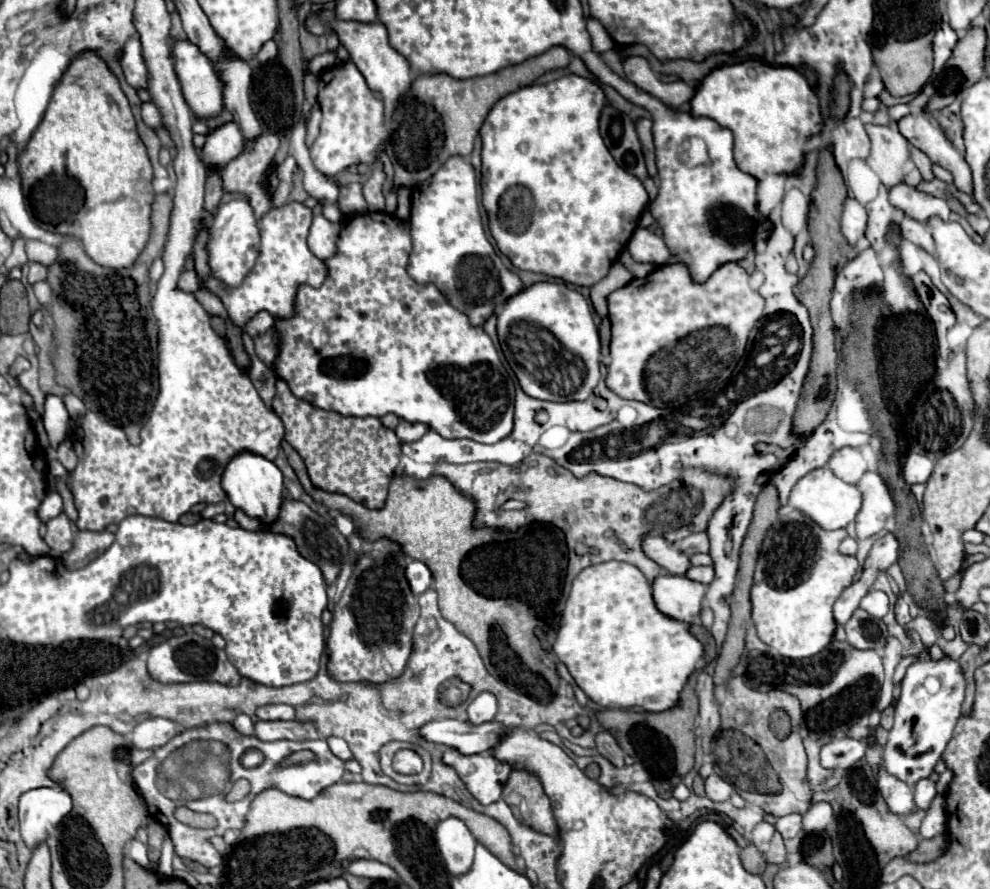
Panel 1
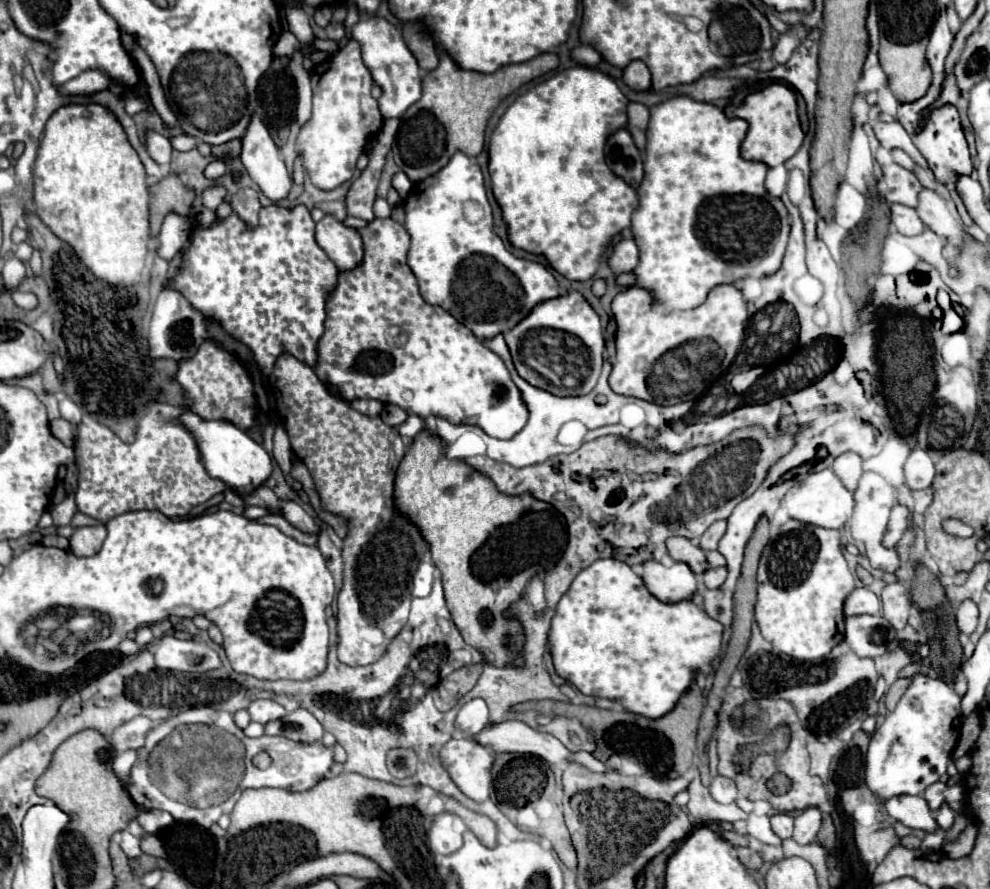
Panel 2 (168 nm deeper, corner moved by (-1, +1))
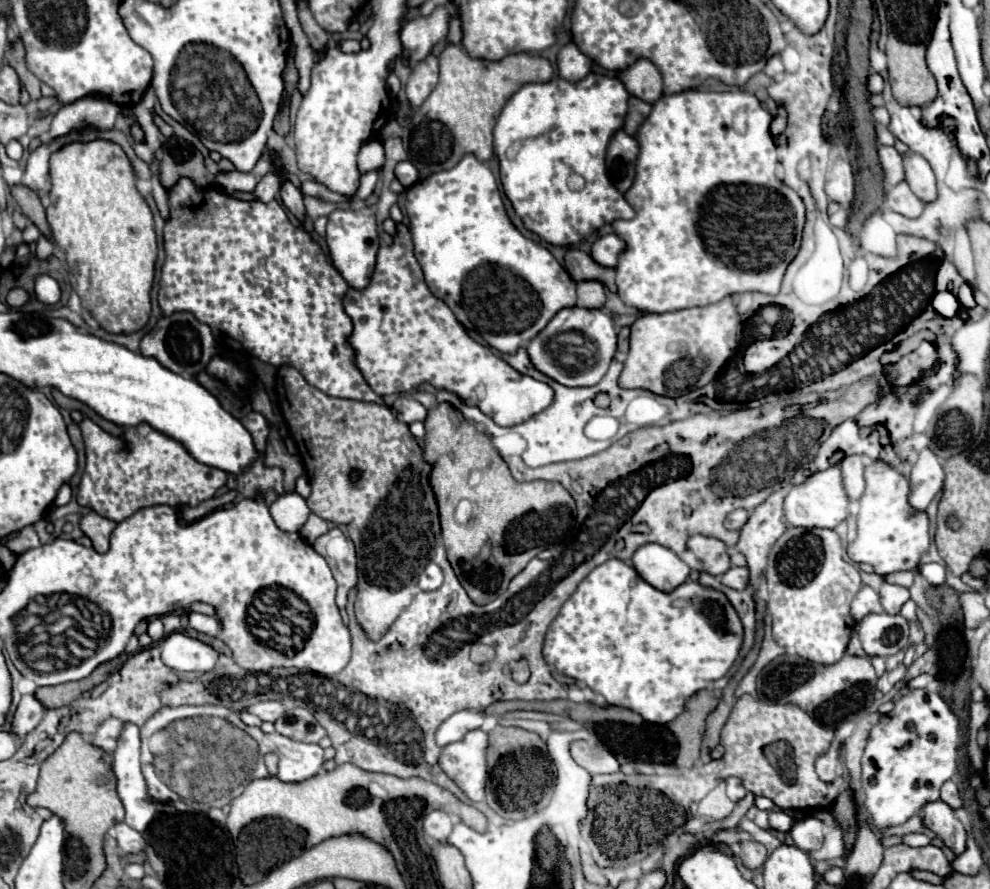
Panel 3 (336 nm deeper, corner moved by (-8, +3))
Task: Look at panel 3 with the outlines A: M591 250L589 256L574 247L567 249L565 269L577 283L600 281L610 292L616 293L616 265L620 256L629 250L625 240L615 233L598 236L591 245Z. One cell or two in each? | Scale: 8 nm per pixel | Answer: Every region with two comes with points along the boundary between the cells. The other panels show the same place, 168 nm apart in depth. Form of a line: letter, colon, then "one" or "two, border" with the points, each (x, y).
A: two, border (591, 256), (599, 265), (615, 268)

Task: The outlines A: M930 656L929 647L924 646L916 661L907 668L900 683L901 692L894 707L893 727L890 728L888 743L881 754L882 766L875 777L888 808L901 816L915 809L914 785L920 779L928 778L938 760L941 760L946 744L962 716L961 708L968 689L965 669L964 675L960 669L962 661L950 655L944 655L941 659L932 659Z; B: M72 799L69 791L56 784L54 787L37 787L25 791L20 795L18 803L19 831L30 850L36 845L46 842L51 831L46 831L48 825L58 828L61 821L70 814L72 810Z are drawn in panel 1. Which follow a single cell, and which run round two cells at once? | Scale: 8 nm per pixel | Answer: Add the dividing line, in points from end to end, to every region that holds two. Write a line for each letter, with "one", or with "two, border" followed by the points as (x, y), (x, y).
A: two, border (882, 764), (890, 773), (912, 788)
B: one

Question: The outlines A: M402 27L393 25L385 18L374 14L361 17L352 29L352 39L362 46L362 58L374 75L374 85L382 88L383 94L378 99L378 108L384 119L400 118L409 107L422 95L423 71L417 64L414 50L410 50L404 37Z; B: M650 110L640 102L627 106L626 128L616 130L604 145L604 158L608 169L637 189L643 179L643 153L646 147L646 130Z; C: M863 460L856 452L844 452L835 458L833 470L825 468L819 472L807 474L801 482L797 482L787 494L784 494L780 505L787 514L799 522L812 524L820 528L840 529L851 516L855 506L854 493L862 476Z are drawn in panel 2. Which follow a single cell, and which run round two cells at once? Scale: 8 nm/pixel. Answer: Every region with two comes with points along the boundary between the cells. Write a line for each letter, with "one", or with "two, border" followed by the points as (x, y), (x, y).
A: one
B: two, border (626, 128), (632, 137), (634, 145), (642, 154)
C: two, border (833, 470), (832, 472), (838, 479), (853, 493)

